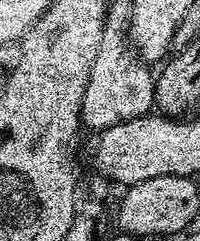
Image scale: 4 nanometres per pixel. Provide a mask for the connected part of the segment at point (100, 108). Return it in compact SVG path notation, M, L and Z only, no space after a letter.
M99 51L81 102L81 122L88 129L102 131L111 125L148 114L155 105L155 77L152 70L130 51Z

